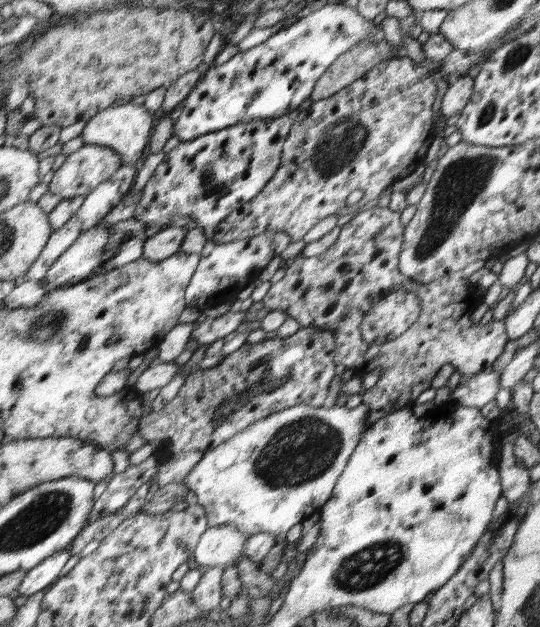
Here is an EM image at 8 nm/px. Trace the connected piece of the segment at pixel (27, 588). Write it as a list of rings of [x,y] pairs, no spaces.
[[[71,548],[58,552],[56,556],[49,557],[37,568],[31,569],[24,583],[16,592],[17,595],[36,595],[39,591],[53,586],[74,564],[75,557]]]

